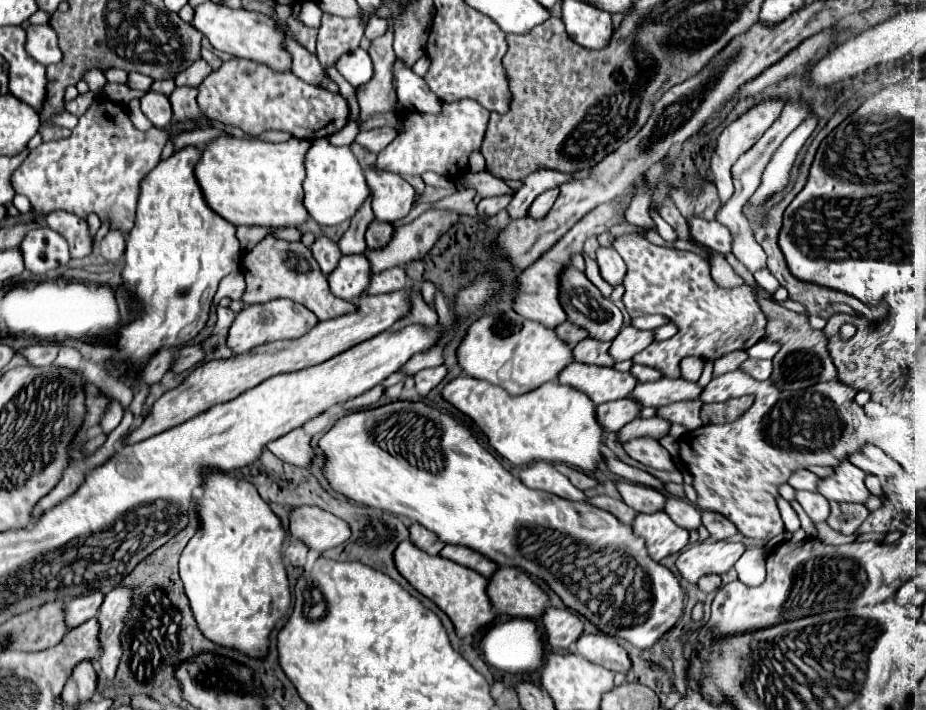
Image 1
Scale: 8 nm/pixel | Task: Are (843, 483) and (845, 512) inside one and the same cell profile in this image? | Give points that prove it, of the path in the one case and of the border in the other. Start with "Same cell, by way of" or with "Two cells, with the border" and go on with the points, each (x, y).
Two cells, with the border (829, 501), (865, 504)

